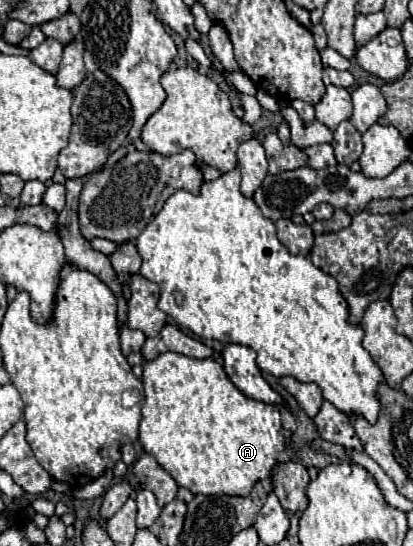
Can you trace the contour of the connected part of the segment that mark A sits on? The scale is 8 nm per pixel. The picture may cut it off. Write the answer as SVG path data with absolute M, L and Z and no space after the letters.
M166 352L160 354L156 360L150 360L144 364L144 392L146 392L146 404L142 406L142 422L140 422L140 444L148 454L154 454L154 458L158 460L158 464L172 474L172 478L178 482L178 486L188 488L192 494L206 494L206 496L248 496L250 490L254 488L256 482L272 476L274 466L278 464L278 454L284 450L284 436L282 436L282 418L280 418L280 410L274 404L266 404L254 398L248 398L246 394L242 394L226 376L224 368L220 362L206 358L206 360L196 360L196 358L188 358L184 354L178 352Z

